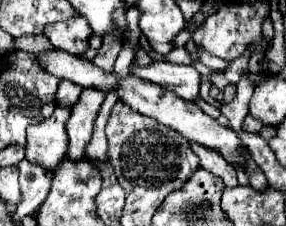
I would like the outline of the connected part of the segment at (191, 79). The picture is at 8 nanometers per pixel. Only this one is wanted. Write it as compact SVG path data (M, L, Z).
M154 62L150 68L140 68L134 64L130 66L132 74L162 86L164 90L174 92L176 96L188 100L188 102L198 102L200 100L200 74L194 66L178 66L172 62Z

